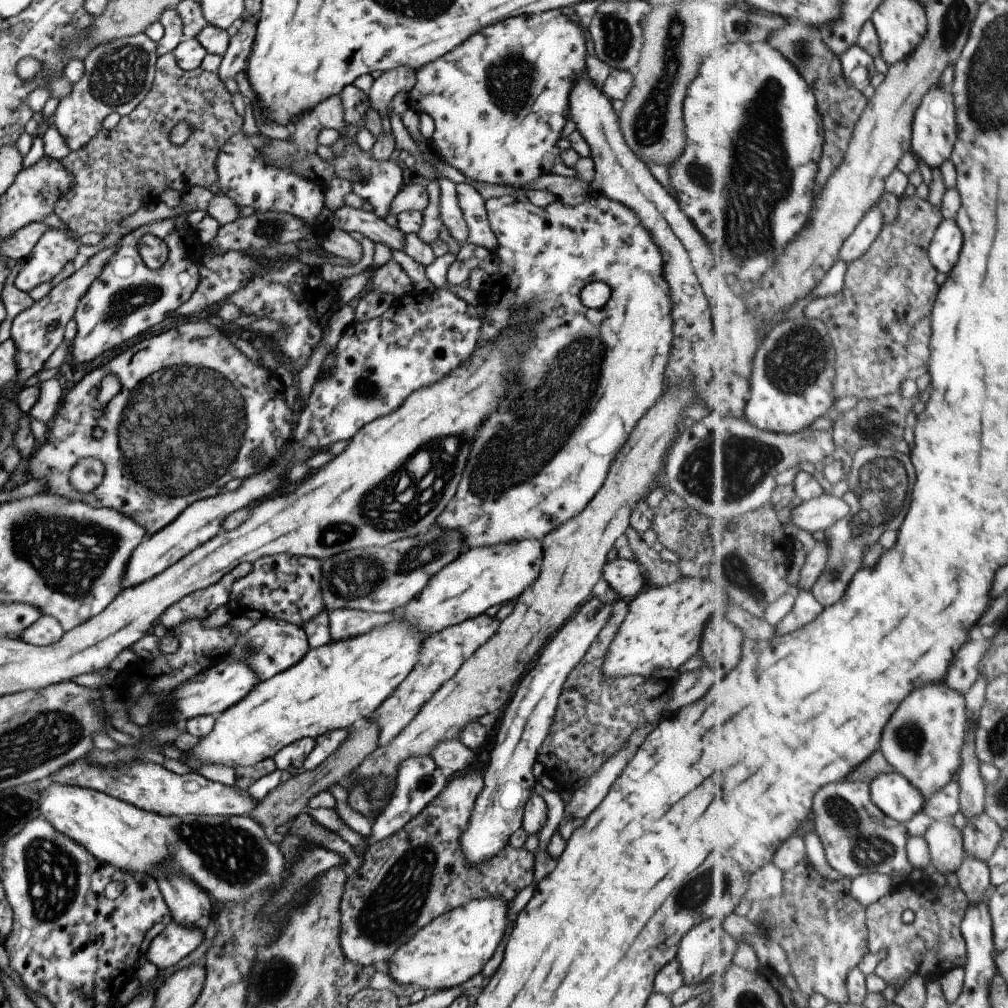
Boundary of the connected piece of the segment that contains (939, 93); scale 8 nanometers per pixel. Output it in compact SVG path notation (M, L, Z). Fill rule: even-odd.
M934 87L932 92L928 92L928 96L926 96L924 102L922 102L922 106L920 106L920 110L918 110L916 118L914 118L913 150L930 168L942 168L948 160L953 160L953 152L960 138L956 98L954 98L954 93L950 91L950 88L951 87L947 87L946 89Z

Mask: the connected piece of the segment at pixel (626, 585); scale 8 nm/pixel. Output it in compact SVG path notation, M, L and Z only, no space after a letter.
M614 558L604 565L602 578L612 590L618 592L620 599L633 599L648 586L638 561Z

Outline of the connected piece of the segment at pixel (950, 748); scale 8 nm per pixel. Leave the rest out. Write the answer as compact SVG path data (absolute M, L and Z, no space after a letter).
M947 682L926 684L906 698L906 704L898 708L890 720L880 750L924 794L926 800L944 790L958 778L962 770L962 750L968 732L966 694L950 688Z

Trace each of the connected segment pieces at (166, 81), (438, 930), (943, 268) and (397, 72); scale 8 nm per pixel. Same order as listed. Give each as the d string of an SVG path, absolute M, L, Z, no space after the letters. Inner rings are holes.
M172 53L158 55L153 86L146 98L129 115L122 116L114 128L100 129L90 142L78 150L71 150L68 156L60 159L66 172L72 174L74 186L58 200L54 212L66 228L79 237L86 232L105 233L118 228L129 215L148 206L166 190L176 190L184 195L192 186L210 188L218 180L218 154L232 136L241 132L242 123L243 117L237 114L232 96L218 74L201 67L185 71L178 66ZM180 122L186 122L192 133L184 144L174 145L170 134Z
M502 898L471 900L468 904L456 907L435 918L430 924L422 927L406 944L402 944L388 958L388 976L403 989L405 985L416 984L425 992L430 989L440 990L452 986L469 983L472 976L484 968L484 964L494 956L496 948L504 940L508 928L508 904Z
M945 219L930 248L930 258L934 266L940 272L950 274L960 260L962 248L964 248L964 232L961 224L957 220Z
M398 66L394 70L383 72L380 78L374 79L374 84L367 92L371 108L376 110L380 116L390 120L389 108L392 99L399 92L410 92L414 88L416 71L408 66Z

